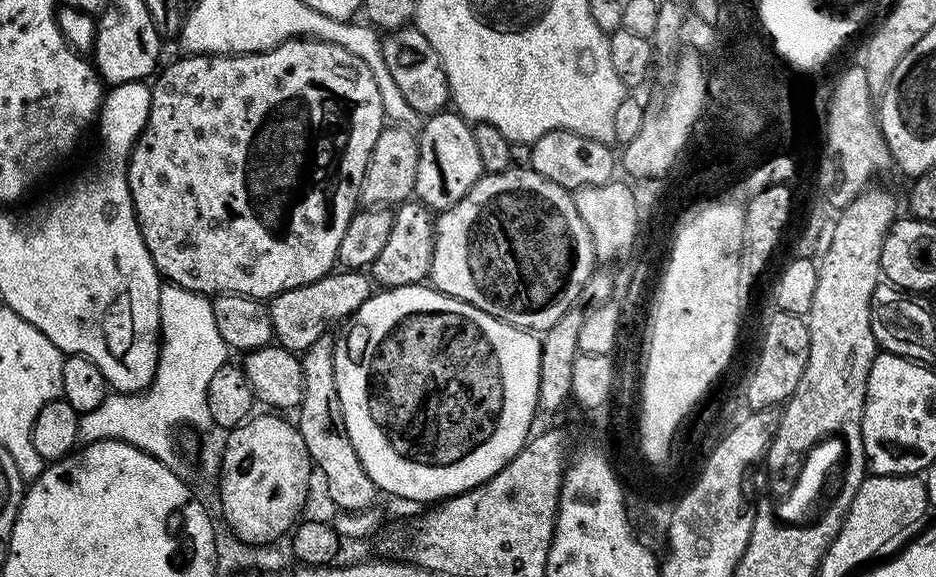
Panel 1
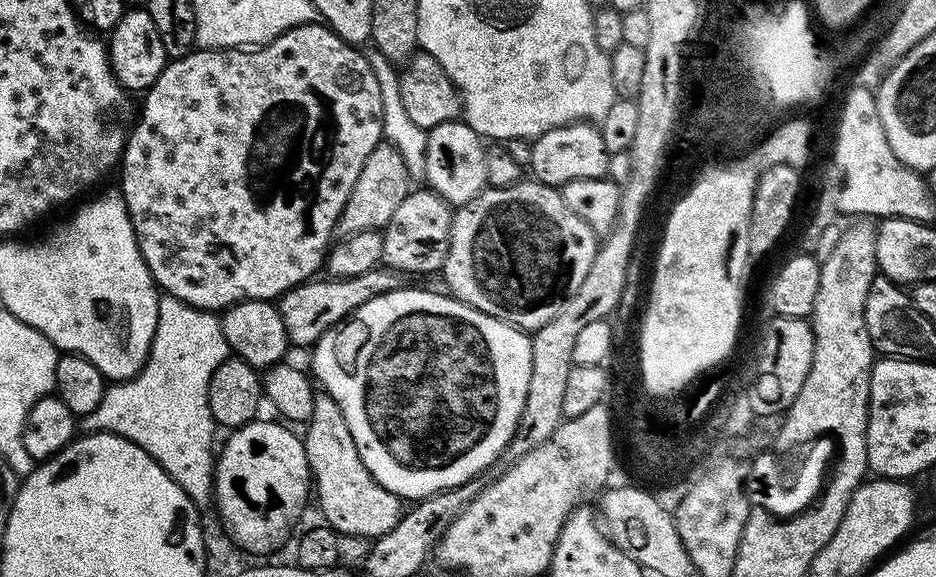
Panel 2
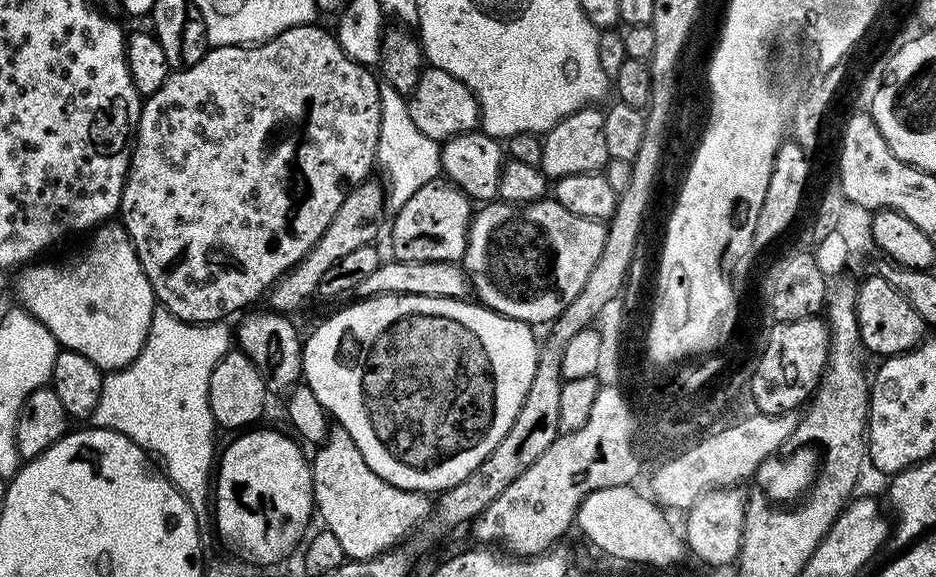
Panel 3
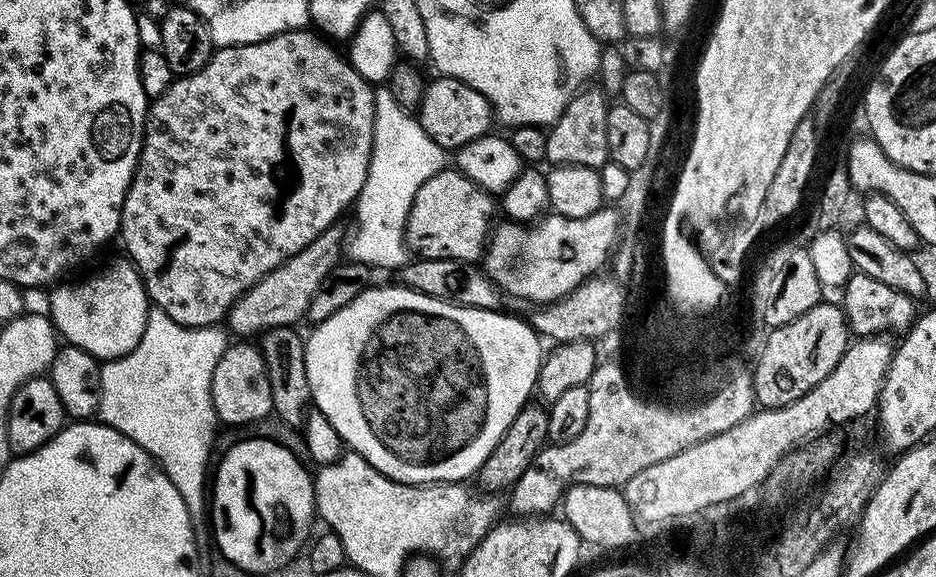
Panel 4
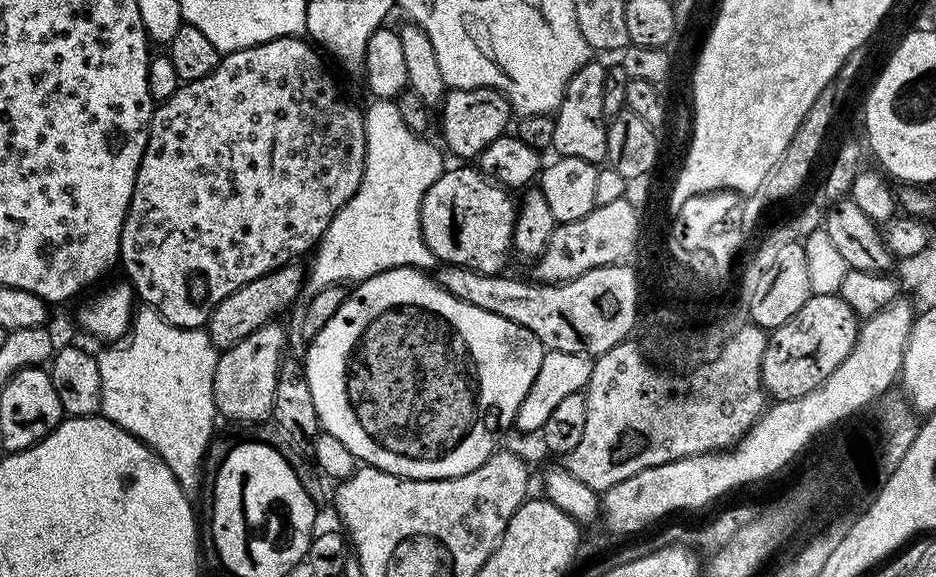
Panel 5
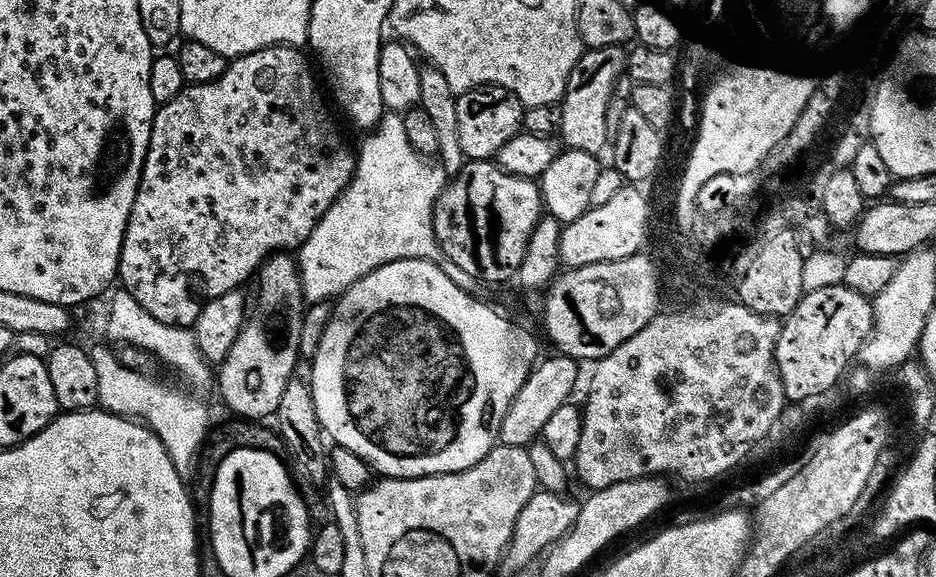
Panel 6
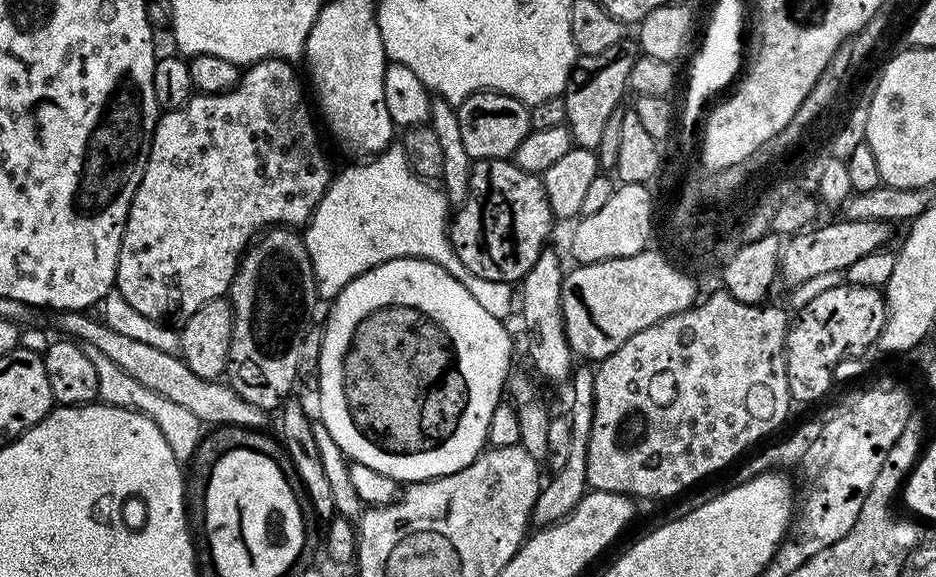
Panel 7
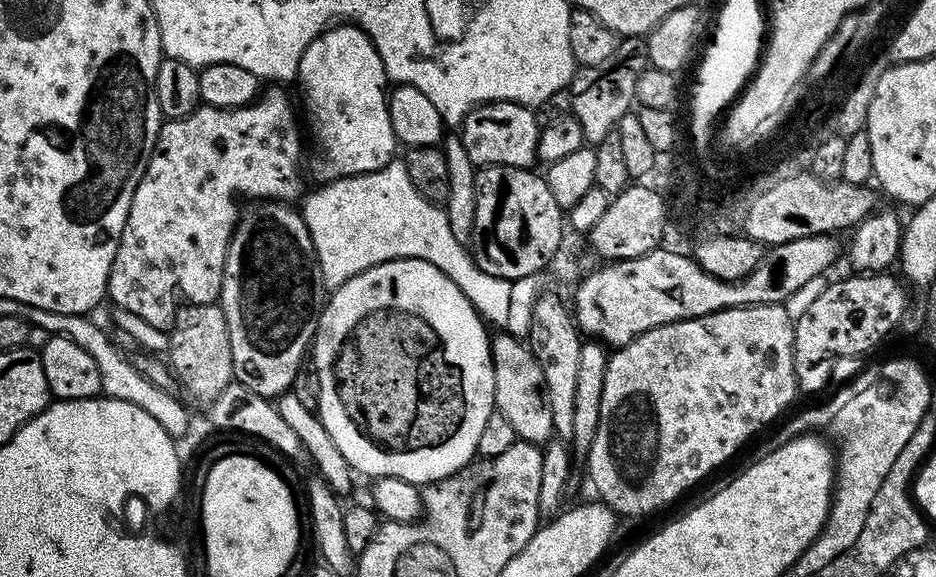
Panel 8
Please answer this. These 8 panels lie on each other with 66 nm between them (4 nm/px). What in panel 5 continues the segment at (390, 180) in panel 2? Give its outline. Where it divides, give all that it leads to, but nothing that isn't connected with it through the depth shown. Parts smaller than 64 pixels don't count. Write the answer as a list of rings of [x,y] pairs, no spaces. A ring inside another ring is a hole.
[[[292,263],[273,267],[265,276],[260,276],[254,282],[234,290],[230,298],[222,298],[222,302],[216,304],[208,315],[206,331],[217,349],[223,350],[242,342],[242,338],[254,334],[254,330],[275,321],[279,312],[286,311],[299,298],[300,291],[303,293],[306,288],[306,268],[305,265]]]

